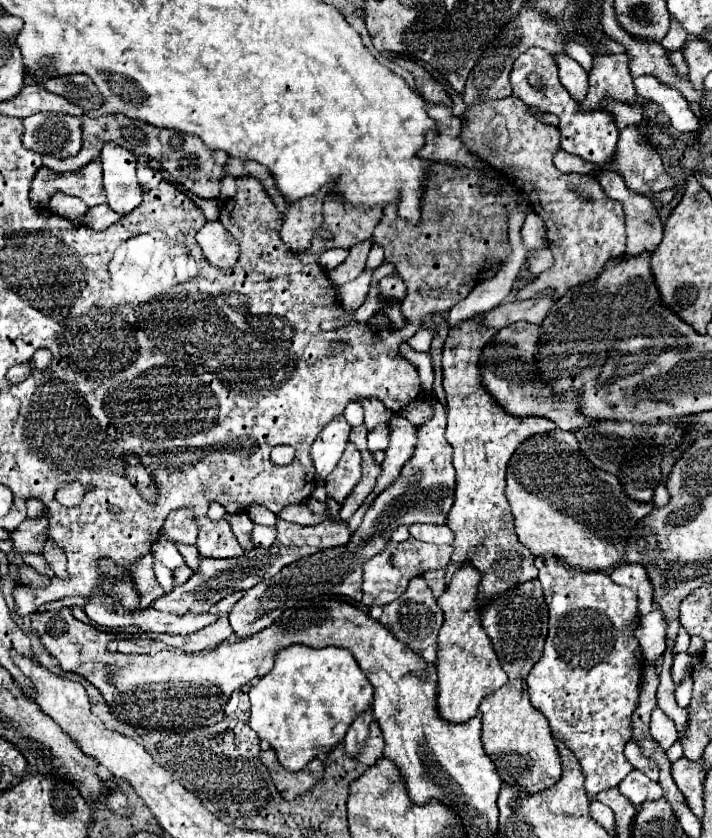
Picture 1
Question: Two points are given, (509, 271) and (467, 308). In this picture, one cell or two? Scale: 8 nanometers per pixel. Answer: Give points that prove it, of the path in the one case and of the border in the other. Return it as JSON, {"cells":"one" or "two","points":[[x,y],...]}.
{"cells":"one","points":[[492,296]]}

